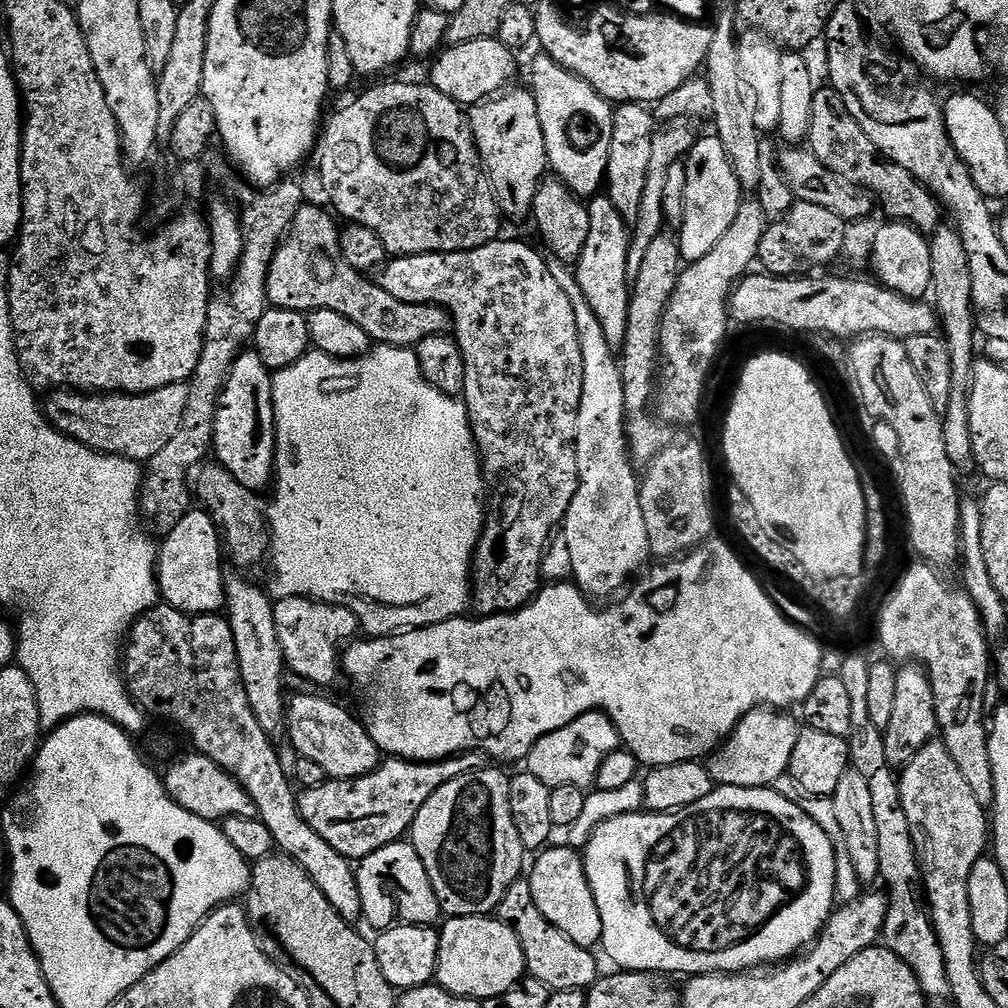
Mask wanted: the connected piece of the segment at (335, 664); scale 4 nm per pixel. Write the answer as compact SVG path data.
M306 596L279 597L272 609L287 671L312 684L334 683L336 675L339 677L342 672L342 645L361 631L360 621L355 614L340 604L322 604Z

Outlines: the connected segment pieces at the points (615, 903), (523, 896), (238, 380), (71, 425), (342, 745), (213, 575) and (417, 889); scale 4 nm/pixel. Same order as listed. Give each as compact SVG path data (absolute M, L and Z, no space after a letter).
M716 786L713 787L710 794L706 794L706 798L702 798L702 802L694 802L694 806L686 806L679 808L676 812L658 812L655 814L645 814L643 811L631 812L628 816L619 816L610 822L606 822L602 826L598 826L594 830L594 834L590 838L590 842L582 849L584 858L584 869L586 870L586 878L590 882L590 890L596 899L598 906L598 914L602 914L602 949L610 959L616 963L617 969L625 972L651 972L653 974L669 974L668 972L684 972L683 974L699 974L702 972L742 972L750 968L759 968L761 966L771 966L777 962L783 962L799 953L801 950L807 949L808 945L819 936L820 931L824 929L824 923L828 921L829 916L834 911L834 905L837 903L836 895L836 857L838 848L834 845L833 837L826 834L826 830L822 830L822 826L818 826L818 822L814 822L814 818L810 818L810 814L806 814L806 810L802 810L794 802L790 802L782 794L778 794L775 787L767 788L739 788L738 786Z
M530 879L515 880L506 890L498 909L498 919L510 926L514 934L518 934L518 942L522 942L522 954L527 975L538 978L538 982L546 982L553 992L569 992L570 990L587 990L596 983L602 969L596 965L593 949L578 946L562 930L558 930L538 910L538 902L534 902L534 890L530 890Z
M254 350L241 352L232 363L228 380L220 391L220 401L214 418L212 446L218 463L242 486L252 492L263 493L263 488L273 483L276 471L276 423L272 401L273 373L258 358Z
M187 383L162 386L153 392L109 392L85 394L75 390L56 390L46 400L48 421L62 434L82 442L82 446L108 456L124 456L128 460L147 462L174 438L182 413L186 411Z
M320 696L291 697L286 708L286 732L300 756L322 766L325 777L334 780L353 780L373 772L382 763L380 747L364 729L363 723L340 704Z
M207 510L187 512L158 544L156 586L167 607L187 616L210 616L225 607L224 577L226 556L222 551L220 529Z
M397 842L374 850L356 868L358 890L362 894L363 919L375 930L391 928L393 924L435 925L441 919L440 903L430 886L426 866L418 858L418 850L411 842Z

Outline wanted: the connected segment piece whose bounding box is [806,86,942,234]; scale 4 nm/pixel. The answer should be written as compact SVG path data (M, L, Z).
M831 86L817 87L812 107L812 131L806 137L807 147L834 174L846 178L851 184L859 184L878 197L878 204L884 207L889 221L909 224L919 232L931 234L942 223L942 205L929 188L922 186L918 178L910 174L910 170L902 170L893 160L887 160L870 142L866 130L858 126L856 120L849 121L849 132L844 127L845 115L839 110L833 110L831 104L837 103L836 89Z

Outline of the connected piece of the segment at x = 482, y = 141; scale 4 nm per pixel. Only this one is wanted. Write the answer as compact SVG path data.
M524 87L507 92L471 105L470 123L480 151L480 163L492 183L492 195L501 213L505 217L527 217L534 194L549 171L546 138L542 138L542 122L538 122L538 106L531 91Z

